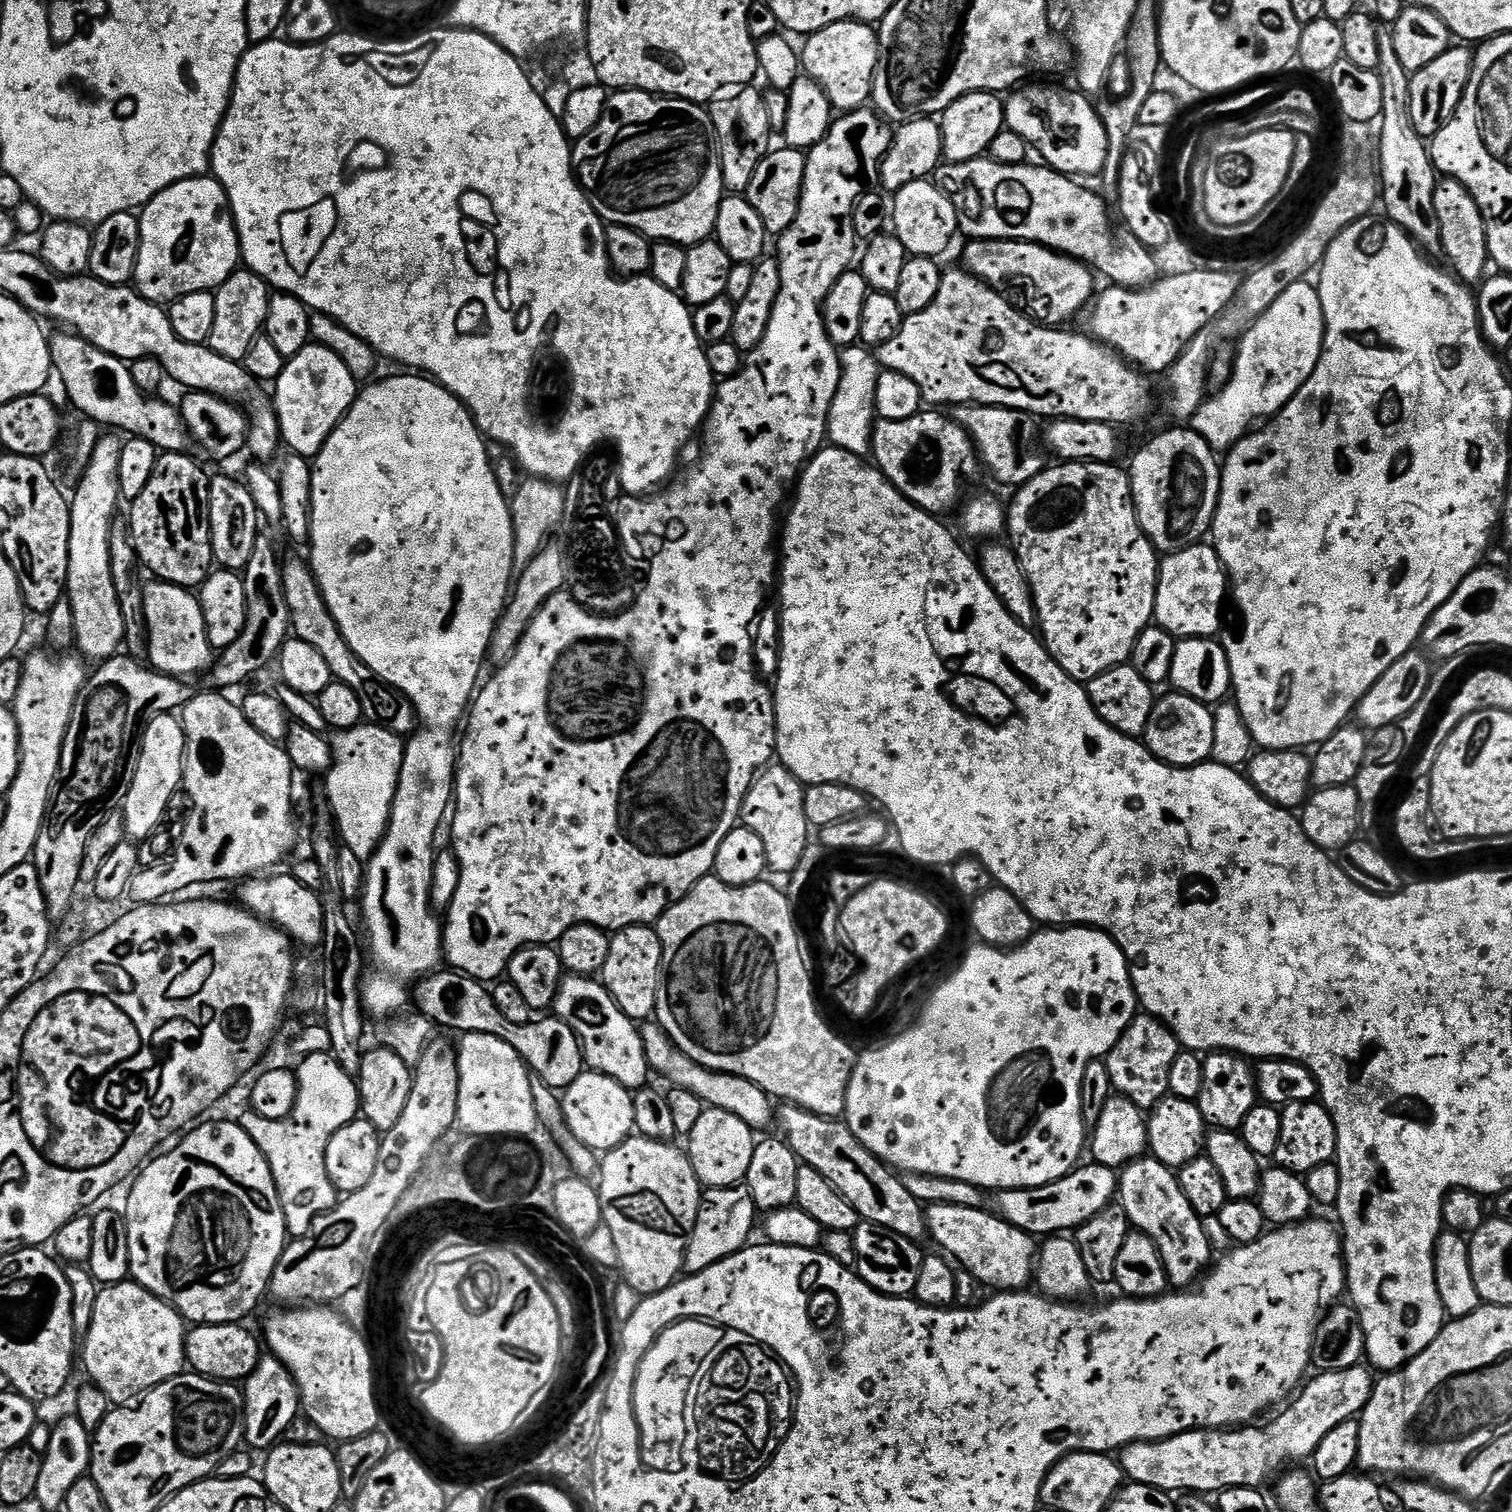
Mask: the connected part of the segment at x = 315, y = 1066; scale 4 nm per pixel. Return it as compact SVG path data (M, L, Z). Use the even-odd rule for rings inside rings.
M331 1051L324 1053L310 1053L305 1055L299 1062L301 1062L300 1068L297 1067L295 1069L296 1081L298 1082L298 1098L294 1102L294 1110L289 1116L282 1118L281 1120L271 1120L270 1118L262 1118L257 1112L249 1110L239 1121L240 1127L246 1130L246 1134L250 1134L250 1138L256 1143L258 1150L262 1150L262 1154L266 1158L266 1162L274 1174L274 1186L278 1190L278 1198L282 1202L282 1214L286 1218L289 1237L292 1238L307 1234L312 1223L314 1223L322 1213L329 1212L330 1209L336 1205L338 1193L334 1185L330 1182L330 1174L326 1174L326 1146L330 1146L330 1138L334 1138L334 1134L337 1130L342 1126L346 1126L352 1120L357 1119L358 1113L360 1112L360 1090L357 1081L351 1076L351 1074L347 1073L346 1070L342 1068Z

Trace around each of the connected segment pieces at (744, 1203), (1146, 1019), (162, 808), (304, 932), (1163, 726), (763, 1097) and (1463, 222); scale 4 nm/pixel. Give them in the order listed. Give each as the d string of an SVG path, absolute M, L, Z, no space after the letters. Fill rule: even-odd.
M747 1187L704 1188L698 1218L688 1239L684 1255L684 1272L696 1276L702 1270L710 1270L718 1262L741 1252L753 1239L752 1227L758 1224L758 1209ZM757 1216L757 1220L756 1220Z
M1137 1014L1126 1026L1122 1038L1110 1049L1106 1057L1108 1076L1119 1095L1130 1098L1134 1106L1151 1110L1160 1100L1169 1095L1170 1066L1182 1051L1176 1035L1160 1020L1147 1014Z
M175 715L156 716L149 722L140 739L140 757L126 794L122 811L127 839L141 842L164 820L172 799L182 788L184 779L184 726Z
M276 874L249 879L243 885L245 888L240 892L241 901L239 900L239 903L253 916L259 916L261 920L279 928L281 932L288 936L289 940L297 945L305 944L306 947L314 947L315 949L324 936L323 899L314 890L302 886L302 882L295 880L290 874L284 874L284 876L272 875Z
M1178 691L1169 693L1169 696L1161 700L1159 697L1153 703L1142 743L1163 764L1170 764L1174 768L1192 768L1196 764L1203 764L1211 757L1214 745L1213 709Z
M648 1022L640 1028L642 1042L646 1046L646 1058L648 1059L649 1069L660 1076L665 1076L667 1082L673 1088L690 1090L698 1094L698 1098L704 1101L705 1105L718 1110L726 1110L726 1114L734 1114L737 1118L742 1118L746 1126L753 1130L768 1128L777 1119L778 1112L774 1105L773 1097L764 1092L754 1082L750 1082L741 1076L735 1076L729 1072L715 1072L713 1068L703 1068L696 1064L682 1051L677 1048L671 1040L668 1039L663 1028L659 1023Z
M1440 176L1433 190L1434 212L1441 231L1441 253L1448 259L1447 267L1453 276L1469 286L1476 286L1485 279L1489 271L1488 231L1474 198L1452 176Z

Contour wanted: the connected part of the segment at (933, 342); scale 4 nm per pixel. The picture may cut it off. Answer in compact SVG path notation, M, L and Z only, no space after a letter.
M956 266L950 270L947 269L942 278L942 286L938 286L938 298L934 298L934 302L930 302L930 306L926 306L926 310L922 310L913 316L905 316L904 325L898 330L898 334L894 334L894 338L890 338L890 342L886 342L881 348L875 349L874 355L879 360L881 369L906 374L906 378L912 379L918 385L918 390L922 390L924 403L928 406L940 406L936 404L952 404L951 406L985 404L999 408L1013 408L1019 412L1029 413L1036 418L1050 416L1048 418L1106 423L1113 426L1132 424L1135 420L1144 420L1151 414L1152 384L1148 381L1151 379L1139 368L1129 364L1123 356L1119 356L1107 344L1093 340L1091 335L1075 336L1072 332L1064 332L1068 330L1057 330L1055 327L1045 326L1043 323L1041 323L1042 325L1031 324L1022 313L1012 309L1012 304L1006 297L999 296L996 292L999 291L993 285L984 283L976 276L971 276L969 272L964 271L963 267Z

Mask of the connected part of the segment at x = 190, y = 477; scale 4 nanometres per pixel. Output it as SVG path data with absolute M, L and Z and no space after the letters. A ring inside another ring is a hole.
M183 452L157 455L154 474L150 474L146 490L131 501L132 517L127 517L126 523L137 561L144 563L157 581L196 590L213 571L214 561L208 513L210 476L190 457Z

